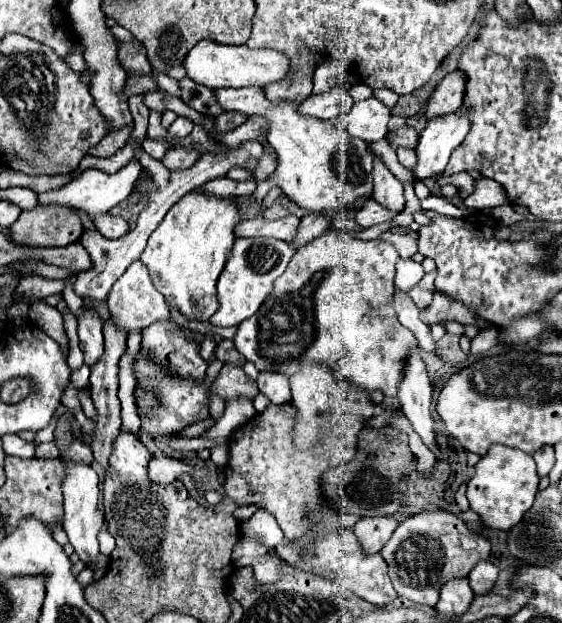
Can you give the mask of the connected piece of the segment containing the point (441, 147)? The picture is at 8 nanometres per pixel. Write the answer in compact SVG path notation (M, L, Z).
M461 106L453 114L445 114L445 118L431 118L427 128L419 136L419 144L415 148L419 156L419 164L413 174L423 180L431 178L445 170L453 150L465 140L469 132L469 106Z

